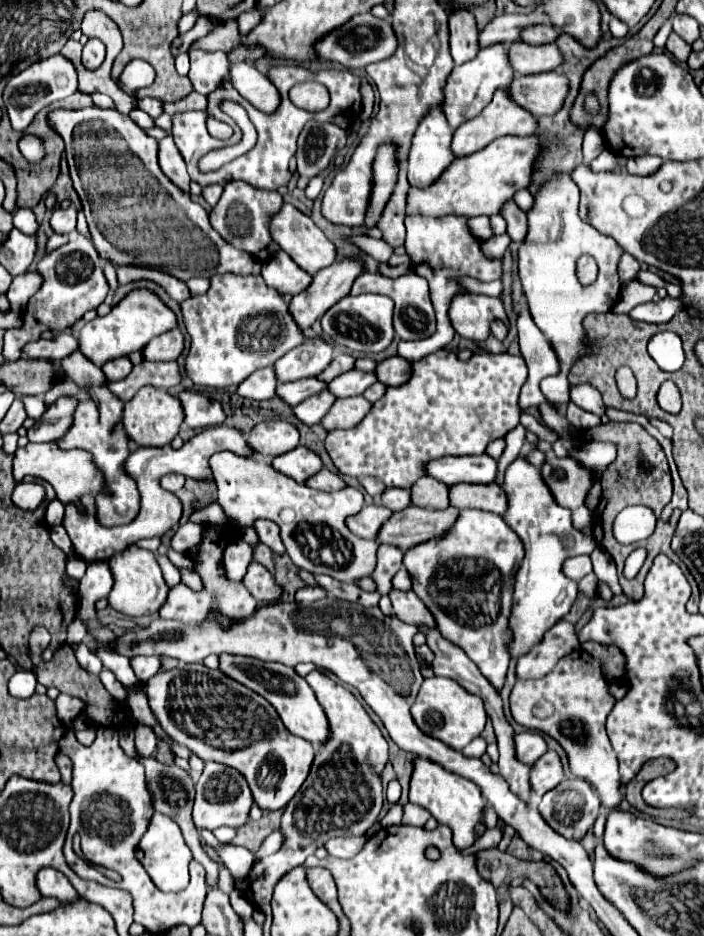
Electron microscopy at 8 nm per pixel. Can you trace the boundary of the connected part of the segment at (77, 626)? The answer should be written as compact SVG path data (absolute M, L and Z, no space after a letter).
M75 618L67 627L67 643L79 644L84 642L88 637L87 631L81 621Z

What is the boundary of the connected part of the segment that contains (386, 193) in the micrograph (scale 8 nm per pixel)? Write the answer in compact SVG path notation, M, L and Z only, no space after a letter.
M385 143L379 147L375 157L375 171L373 171L373 193L371 193L371 207L367 213L367 227L375 227L387 199L393 193L395 177L397 177L397 163L395 163L395 147L391 143Z

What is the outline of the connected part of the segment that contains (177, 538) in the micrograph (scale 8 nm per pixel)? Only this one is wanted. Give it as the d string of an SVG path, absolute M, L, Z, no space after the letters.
M188 522L180 526L171 541L171 548L175 551L187 552L197 546L202 540L203 525Z

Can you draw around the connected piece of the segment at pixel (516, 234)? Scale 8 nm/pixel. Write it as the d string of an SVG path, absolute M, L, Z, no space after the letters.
M515 201L505 203L501 215L507 219L507 233L513 241L523 241L527 235L527 215L515 205Z

